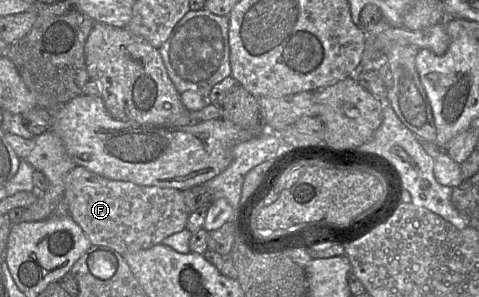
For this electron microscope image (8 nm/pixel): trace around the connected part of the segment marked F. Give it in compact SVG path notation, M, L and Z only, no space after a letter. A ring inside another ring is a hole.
M81 166L69 171L64 186L67 211L91 244L107 247L120 255L160 244L168 236L182 231L190 214L180 190L110 180Z

